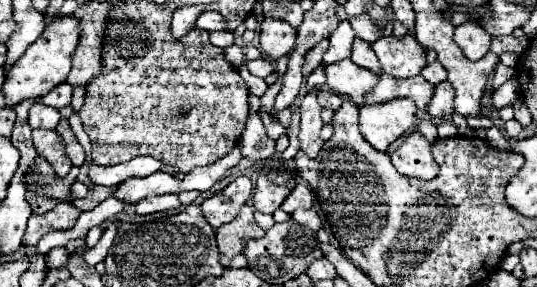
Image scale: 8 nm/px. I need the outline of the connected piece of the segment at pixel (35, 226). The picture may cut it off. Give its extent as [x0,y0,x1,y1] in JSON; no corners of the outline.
[25,202,81,242]

